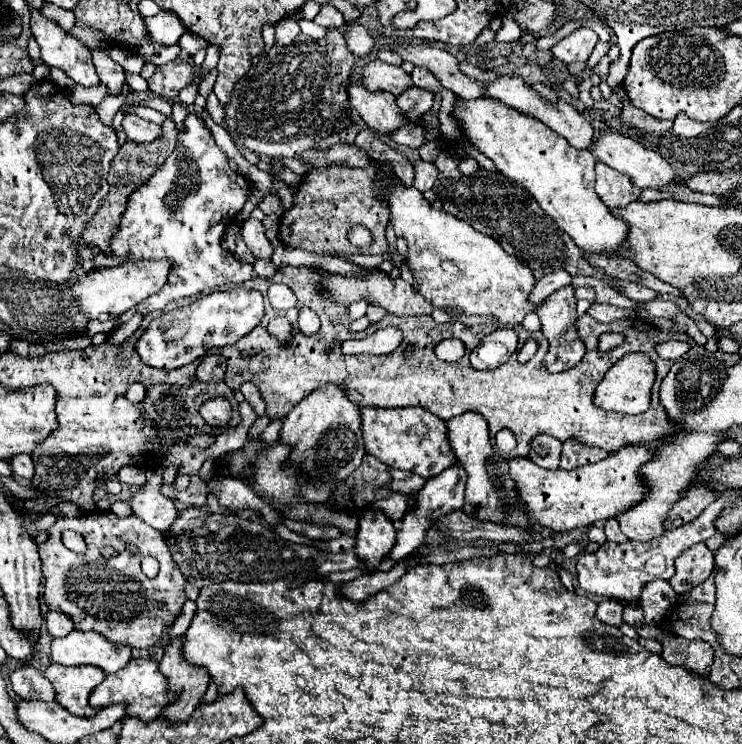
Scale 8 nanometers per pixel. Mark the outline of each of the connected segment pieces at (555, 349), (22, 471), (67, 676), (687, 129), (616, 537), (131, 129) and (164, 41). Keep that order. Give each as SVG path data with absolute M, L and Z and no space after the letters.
M569 285L569 287L561 287L553 295L549 295L545 299L545 303L537 309L537 315L541 319L541 333L549 341L549 351L545 355L545 367L551 373L561 373L561 371L567 371L567 369L575 367L585 355L585 345L579 339L577 327L575 327L575 321L577 321L575 303L577 303L577 299L573 295L573 287Z
M15 455L11 459L11 469L13 469L13 475L23 477L27 481L31 481L33 475L35 475L35 465L33 465L29 455Z
M55 663L49 665L45 677L55 687L57 703L61 703L69 713L81 717L89 717L95 713L95 709L89 707L89 695L105 679L105 673L99 667L65 667Z
M677 115L677 119L673 121L673 127L671 127L671 131L677 135L677 137L697 137L699 135L699 131L707 131L707 129L711 129L713 125L717 125L719 121L715 121L715 123L699 123L699 121L693 121L693 119L689 119L687 115Z
M607 519L605 521L605 535L607 535L607 541L615 541L615 543L625 543L627 541L627 537L621 533L621 529L619 529L619 523L617 523L617 519Z
M127 113L123 119L123 129L127 137L135 143L151 143L161 137L161 127L155 123L149 123L133 113Z
M160 11L155 17L145 17L149 41L161 43L161 45L175 45L179 37L185 33L183 23L174 13Z

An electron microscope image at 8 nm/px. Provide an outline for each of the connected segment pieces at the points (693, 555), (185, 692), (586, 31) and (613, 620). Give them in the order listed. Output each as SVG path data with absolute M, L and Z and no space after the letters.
M699 543L695 547L689 547L687 551L683 551L683 555L677 557L675 561L675 575L669 579L671 587L677 593L683 591L691 591L693 587L701 585L715 569L713 563L713 553L709 551L709 547L705 543Z
M175 637L165 645L159 671L167 677L169 689L179 693L179 697L163 709L163 715L173 723L187 721L203 701L211 677L203 667L191 667L191 663L183 659L183 637Z
M581 27L577 31L573 31L571 35L567 35L565 39L561 39L555 47L551 47L553 57L557 57L563 63L575 63L575 61L587 61L593 47L597 45L599 37L593 29L589 27Z
M607 599L599 601L599 605L597 605L597 619L599 621L603 621L607 625L613 625L613 627L621 627L623 625L621 615L623 615L623 605L621 603L607 601Z

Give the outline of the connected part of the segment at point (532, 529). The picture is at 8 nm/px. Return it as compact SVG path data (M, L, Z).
M465 413L455 419L447 421L447 435L451 439L451 447L455 451L457 461L463 465L467 473L467 485L465 485L465 505L463 511L467 515L473 515L477 521L491 521L507 527L519 527L531 535L541 537L553 537L555 533L531 519L525 503L519 499L515 481L509 475L507 459L489 459L495 449L489 445L489 431L487 423L479 413Z

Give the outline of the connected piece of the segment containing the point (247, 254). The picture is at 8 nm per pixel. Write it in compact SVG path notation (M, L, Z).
M241 234L237 235L237 245L234 254L239 260L245 263L254 264L256 260L243 241Z

